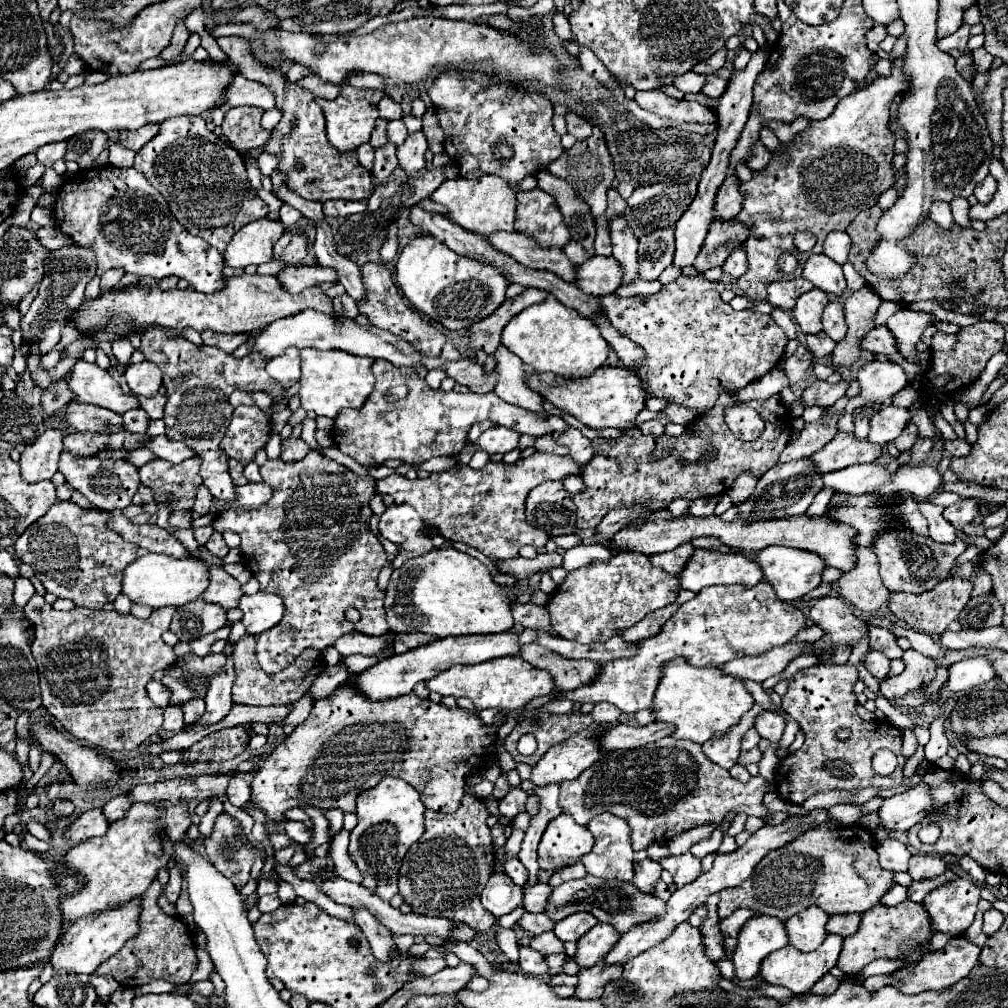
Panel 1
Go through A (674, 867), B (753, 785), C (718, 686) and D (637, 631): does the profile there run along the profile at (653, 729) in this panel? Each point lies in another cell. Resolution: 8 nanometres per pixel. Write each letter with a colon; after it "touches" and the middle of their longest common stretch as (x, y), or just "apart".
A: apart
B: touches (638, 747)
C: touches (670, 723)
D: apart

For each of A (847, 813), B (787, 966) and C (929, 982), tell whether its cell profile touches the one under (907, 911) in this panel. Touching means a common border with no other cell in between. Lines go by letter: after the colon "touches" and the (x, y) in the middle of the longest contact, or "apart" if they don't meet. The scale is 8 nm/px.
A: apart
B: touches (839, 951)
C: touches (917, 961)

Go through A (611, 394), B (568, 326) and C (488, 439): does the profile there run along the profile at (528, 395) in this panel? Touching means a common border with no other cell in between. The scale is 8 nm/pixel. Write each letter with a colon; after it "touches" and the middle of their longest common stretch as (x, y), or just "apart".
A: touches (533, 389)
B: touches (514, 354)
C: apart

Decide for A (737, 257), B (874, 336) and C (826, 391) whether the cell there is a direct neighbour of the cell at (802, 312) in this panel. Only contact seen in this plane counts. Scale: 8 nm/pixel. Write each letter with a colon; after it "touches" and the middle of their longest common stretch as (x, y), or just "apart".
A: apart
B: apart
C: apart

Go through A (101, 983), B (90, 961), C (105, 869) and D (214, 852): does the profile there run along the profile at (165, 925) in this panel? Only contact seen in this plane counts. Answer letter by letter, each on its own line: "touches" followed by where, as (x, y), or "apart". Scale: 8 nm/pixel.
A: touches (110, 975)
B: touches (129, 939)
C: touches (148, 886)
D: apart

